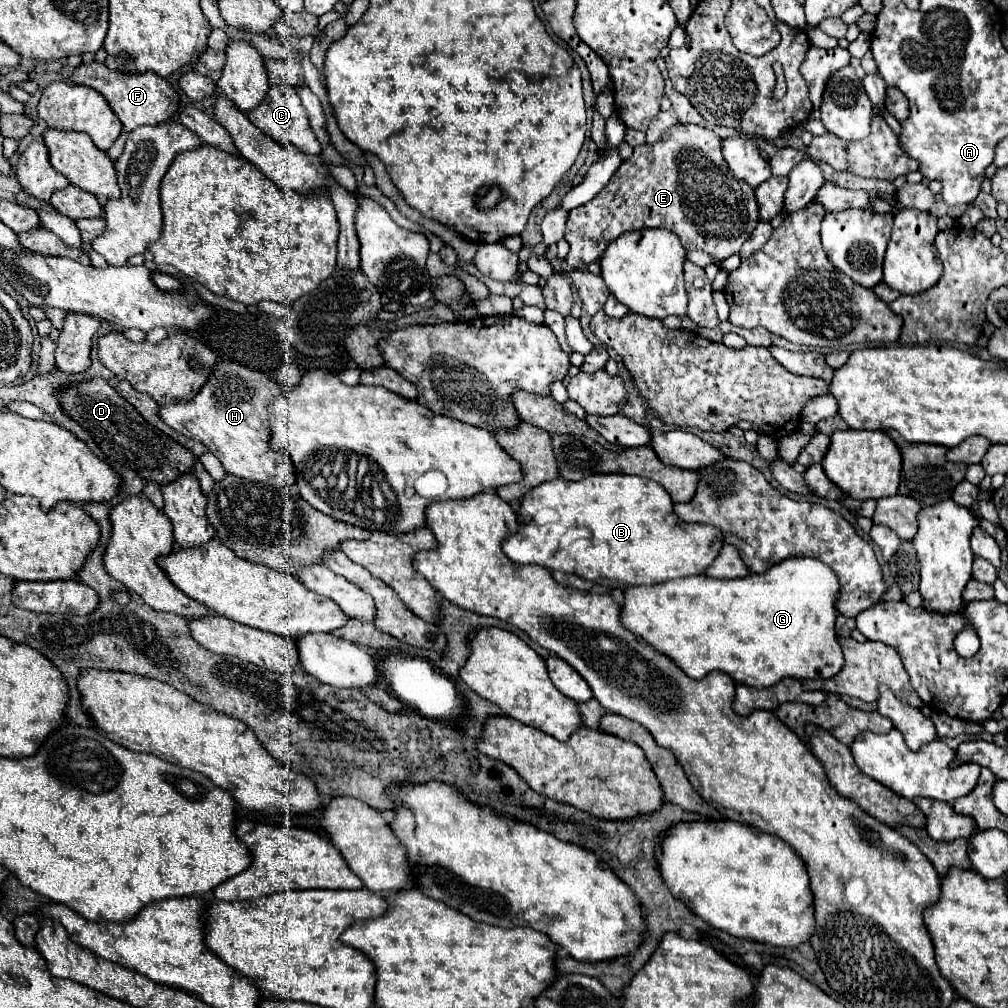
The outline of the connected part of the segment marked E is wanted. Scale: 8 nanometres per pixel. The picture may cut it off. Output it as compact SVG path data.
M675 124L663 132L659 142L635 146L633 156L621 164L605 188L593 200L569 212L565 240L569 242L571 250L565 262L571 268L583 270L591 262L599 260L607 250L607 244L619 238L619 234L641 228L667 228L679 236L685 250L703 250L719 260L725 260L741 250L741 244L753 232L757 222L759 210L755 192L747 182L735 178L735 174L729 170L721 152L719 136L703 126Z

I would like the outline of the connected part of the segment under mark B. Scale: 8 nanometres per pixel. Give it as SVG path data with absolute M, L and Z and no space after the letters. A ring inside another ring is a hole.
M593 474L579 482L557 478L537 486L535 492L529 492L521 500L519 532L503 542L503 552L515 564L539 564L549 570L571 572L593 584L595 578L599 580L601 576L605 580L611 580L611 584L617 582L619 586L659 584L675 578L703 574L719 556L721 548L723 548L721 530L705 524L687 524L679 520L677 514L673 512L673 500L661 484L627 474ZM573 526L589 528L593 538L577 540L567 550L563 550L559 546L561 536Z

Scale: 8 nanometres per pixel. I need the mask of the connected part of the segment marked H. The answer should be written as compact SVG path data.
M221 362L191 402L167 404L159 410L159 416L183 436L205 444L229 474L285 488L295 484L295 468L289 456L279 454L269 446L269 408L281 394L281 386L265 374L249 370L237 362Z

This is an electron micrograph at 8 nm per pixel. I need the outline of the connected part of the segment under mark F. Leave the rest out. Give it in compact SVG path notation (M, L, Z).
M91 62L91 64L77 66L71 76L71 82L87 84L87 86L95 88L97 92L101 92L127 132L133 132L135 128L145 126L145 124L155 126L155 124L171 120L179 112L179 104L181 104L181 98L179 98L177 90L173 88L173 84L153 72L145 72L145 74L137 74L137 76L119 74L119 72L105 68L105 64Z

